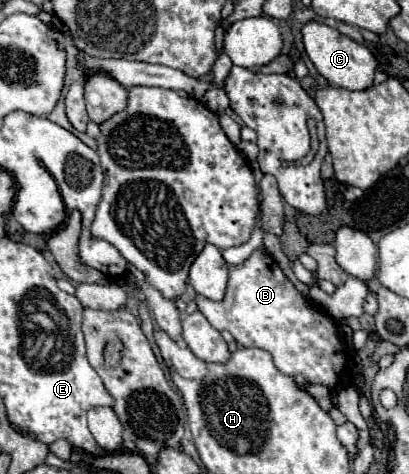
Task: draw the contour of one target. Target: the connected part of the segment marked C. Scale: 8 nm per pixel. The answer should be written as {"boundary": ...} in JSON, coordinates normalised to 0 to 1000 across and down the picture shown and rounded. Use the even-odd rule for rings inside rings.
{"boundary":[[[751,46],[736,63],[741,72],[741,97],[756,118],[756,127],[770,135],[775,152],[809,177],[848,190],[892,190],[912,177],[912,156],[922,143],[917,118],[902,110],[902,101],[873,93],[868,84],[834,72],[824,59],[809,59],[785,46]]]}

